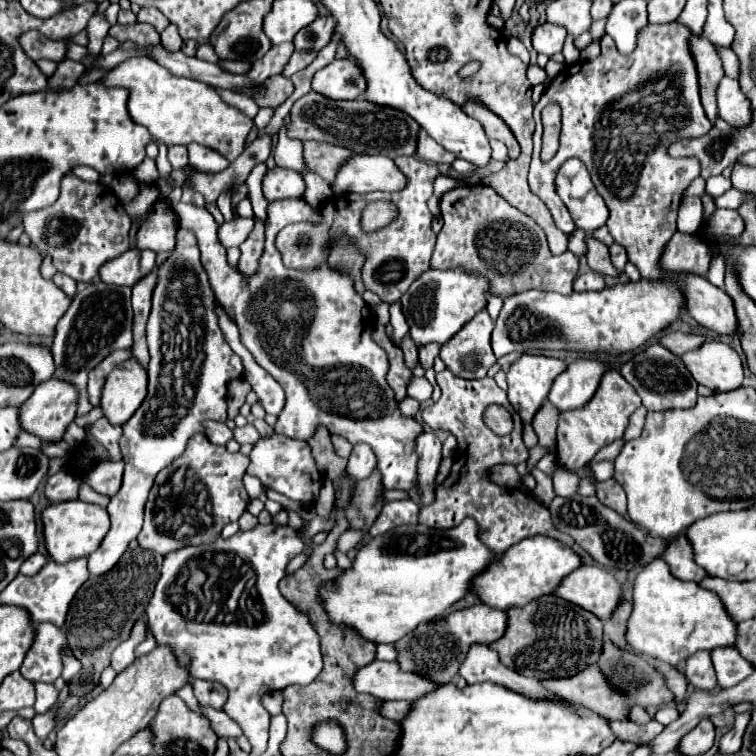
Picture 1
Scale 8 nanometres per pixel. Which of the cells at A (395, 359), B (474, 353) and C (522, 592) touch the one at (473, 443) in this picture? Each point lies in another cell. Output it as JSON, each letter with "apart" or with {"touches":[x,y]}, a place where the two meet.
{"A":"apart","B":{"touches":[461,377]},"C":{"touches":[535,535]}}

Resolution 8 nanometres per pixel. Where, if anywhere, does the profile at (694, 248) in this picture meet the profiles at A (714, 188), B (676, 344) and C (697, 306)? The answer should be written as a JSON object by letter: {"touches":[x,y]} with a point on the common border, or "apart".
{"A":"apart","B":"apart","C":{"touches":[692,273]}}

